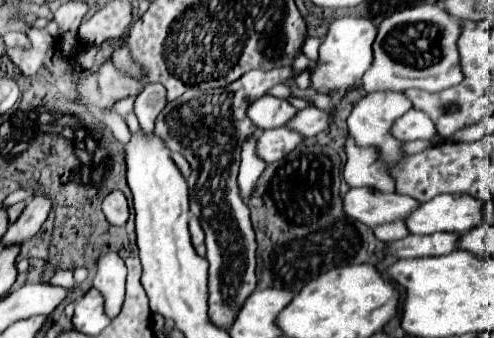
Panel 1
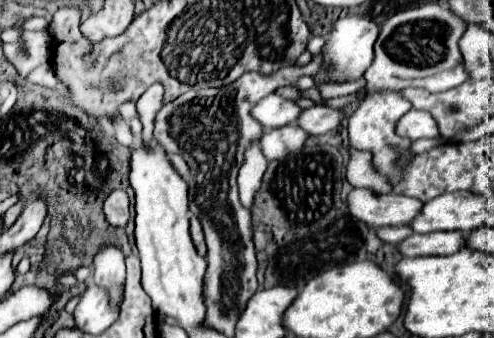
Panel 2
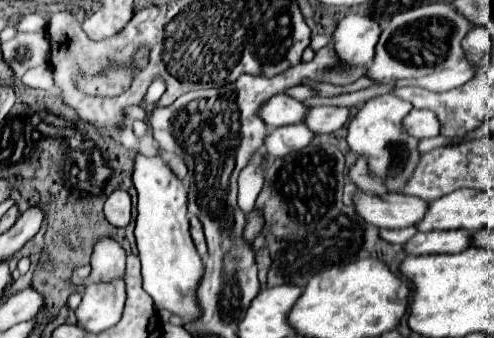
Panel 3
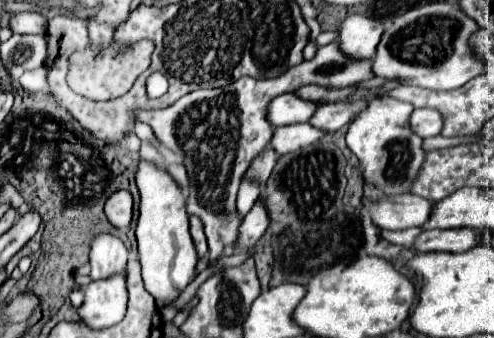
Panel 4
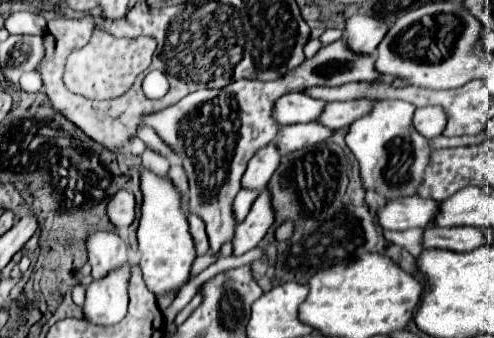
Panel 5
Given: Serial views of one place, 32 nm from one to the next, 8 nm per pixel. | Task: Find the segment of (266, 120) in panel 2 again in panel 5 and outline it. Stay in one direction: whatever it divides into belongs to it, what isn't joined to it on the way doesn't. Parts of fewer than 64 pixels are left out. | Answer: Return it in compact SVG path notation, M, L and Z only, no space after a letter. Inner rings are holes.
M290 92L274 102L272 116L280 126L288 126L316 120L316 114L320 116L320 108L324 108L324 100L314 100L302 92Z

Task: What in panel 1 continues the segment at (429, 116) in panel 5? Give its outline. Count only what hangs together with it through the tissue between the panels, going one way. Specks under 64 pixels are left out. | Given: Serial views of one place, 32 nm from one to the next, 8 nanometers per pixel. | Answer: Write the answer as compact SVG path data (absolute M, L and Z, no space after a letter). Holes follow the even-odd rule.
M410 108L404 116L400 116L392 124L390 134L398 140L404 140L404 142L430 140L436 134L436 128L434 128L432 120L428 120L428 116L424 116L424 112Z

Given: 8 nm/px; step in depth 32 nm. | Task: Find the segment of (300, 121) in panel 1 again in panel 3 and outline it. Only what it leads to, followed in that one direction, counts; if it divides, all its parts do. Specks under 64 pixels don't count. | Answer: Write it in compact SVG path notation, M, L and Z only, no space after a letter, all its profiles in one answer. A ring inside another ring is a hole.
M314 106L308 110L302 124L306 124L314 134L328 134L344 126L350 118L348 108L334 108L334 106Z

